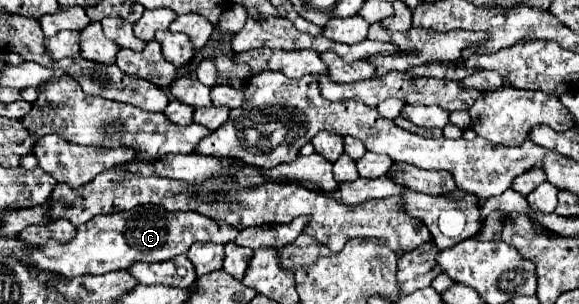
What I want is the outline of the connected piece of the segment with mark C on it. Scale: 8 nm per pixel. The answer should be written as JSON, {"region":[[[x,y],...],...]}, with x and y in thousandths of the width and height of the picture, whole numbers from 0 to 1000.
{"region":[[[240,674],[223,694],[168,707],[154,734],[133,747],[133,773],[123,799],[102,799],[88,786],[78,806],[71,806],[67,826],[54,826],[50,845],[57,872],[67,872],[67,885],[95,891],[102,905],[116,905],[116,911],[174,905],[188,891],[223,885],[233,859],[250,859],[250,865],[292,859],[302,839],[323,832],[326,813],[340,793],[392,806],[406,793],[406,766],[413,760],[392,740],[389,727],[368,727],[333,694],[292,701],[282,681]]]}

